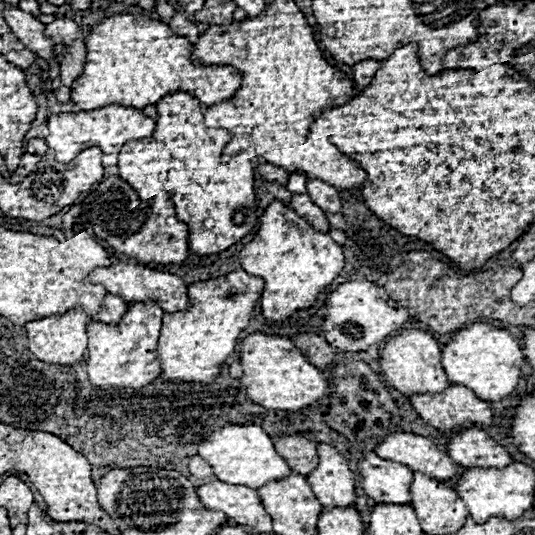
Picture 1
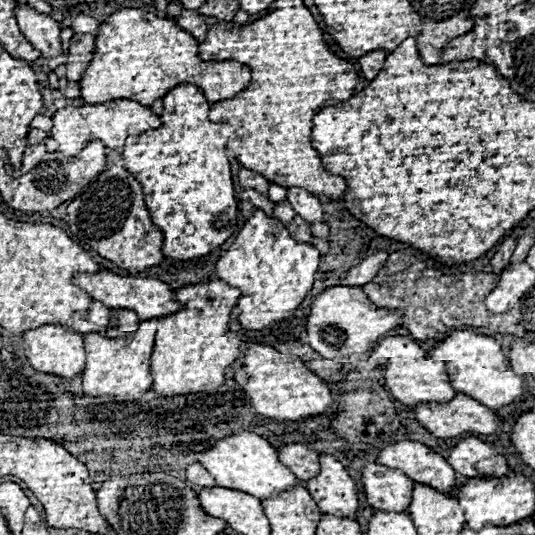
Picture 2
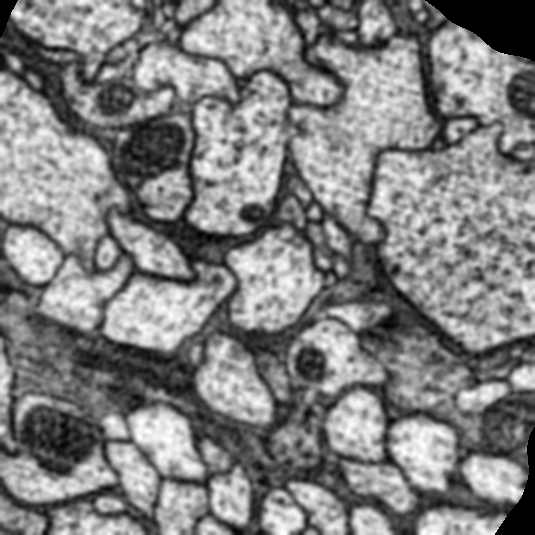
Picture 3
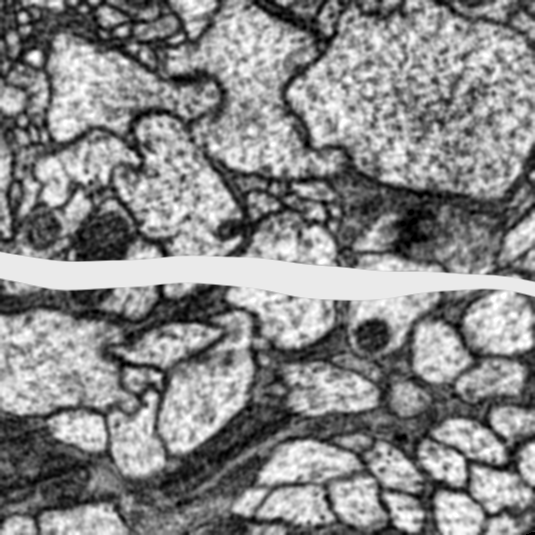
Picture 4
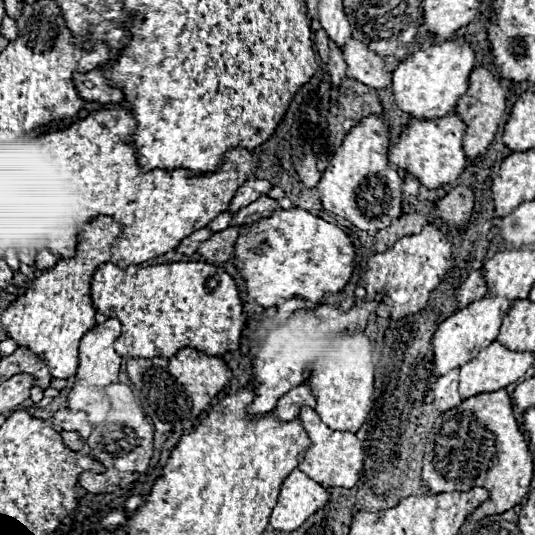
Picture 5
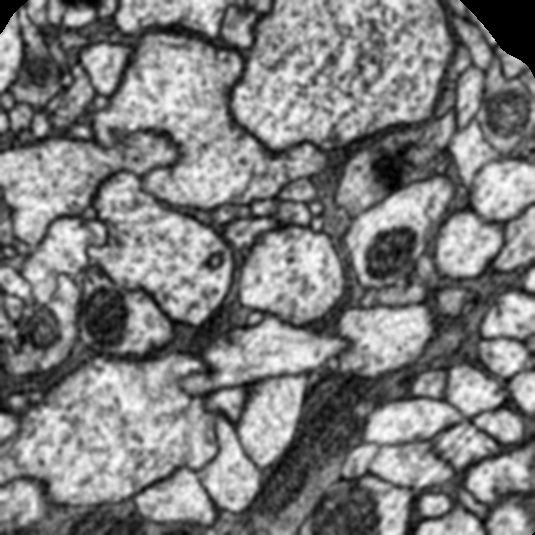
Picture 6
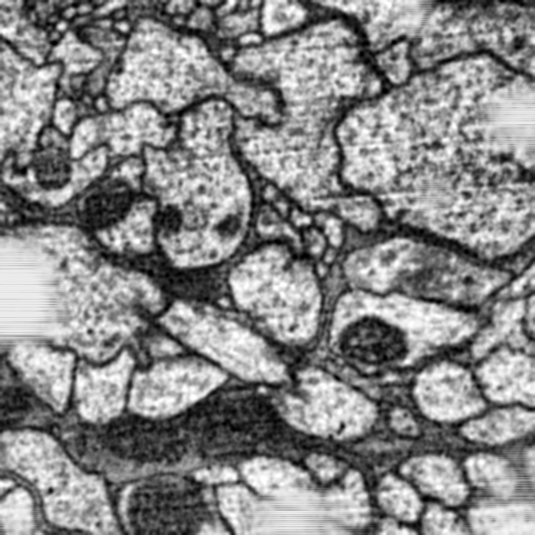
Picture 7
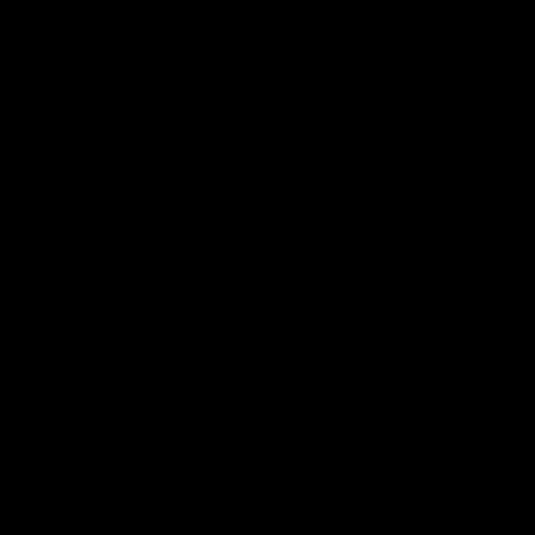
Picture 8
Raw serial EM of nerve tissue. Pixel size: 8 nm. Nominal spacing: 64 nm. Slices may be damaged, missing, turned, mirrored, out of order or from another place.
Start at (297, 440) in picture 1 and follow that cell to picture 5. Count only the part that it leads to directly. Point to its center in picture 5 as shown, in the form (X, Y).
(473, 289)

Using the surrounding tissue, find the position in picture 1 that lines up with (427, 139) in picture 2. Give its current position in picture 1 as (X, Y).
(449, 134)

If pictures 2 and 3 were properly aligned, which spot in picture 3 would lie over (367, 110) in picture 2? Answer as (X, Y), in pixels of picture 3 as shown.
(431, 170)

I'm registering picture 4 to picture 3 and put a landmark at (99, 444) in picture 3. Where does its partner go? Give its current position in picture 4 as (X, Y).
(244, 528)

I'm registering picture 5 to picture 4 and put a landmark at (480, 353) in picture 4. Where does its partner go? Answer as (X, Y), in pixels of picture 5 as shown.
(448, 114)

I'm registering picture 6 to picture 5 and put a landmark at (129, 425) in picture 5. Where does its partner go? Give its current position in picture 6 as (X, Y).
(60, 320)

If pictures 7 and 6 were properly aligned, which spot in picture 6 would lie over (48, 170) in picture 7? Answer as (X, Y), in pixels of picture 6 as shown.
(38, 329)

